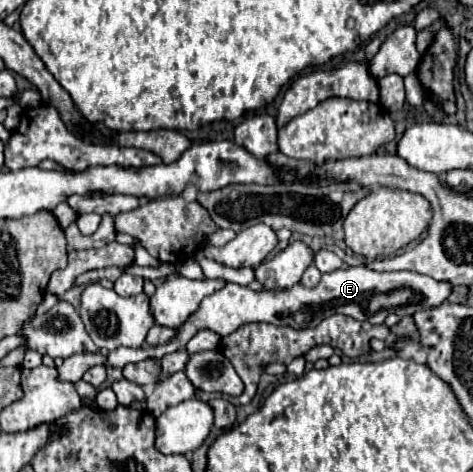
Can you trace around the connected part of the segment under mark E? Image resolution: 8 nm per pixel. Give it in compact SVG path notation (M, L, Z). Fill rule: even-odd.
M364 265L360 267L350 267L350 269L338 269L334 273L326 273L322 275L322 281L308 289L304 285L294 285L292 289L286 291L268 291L262 289L260 293L248 289L248 287L240 287L236 283L226 283L224 289L208 295L200 309L178 329L180 337L176 337L176 341L170 341L168 345L158 345L158 347L140 347L140 349L130 349L130 347L118 347L114 351L108 351L108 365L110 367L124 367L128 363L138 363L144 361L146 357L162 357L166 353L174 353L180 347L184 347L188 343L188 339L192 335L196 335L200 329L212 329L214 333L218 333L220 337L230 335L232 331L236 331L240 325L244 323L254 323L254 321L264 321L264 323L274 323L274 325L292 325L294 329L306 329L306 327L316 327L324 317L330 317L334 313L344 313L350 317L356 317L360 321L370 321L370 323L384 323L388 313L396 313L400 317L406 315L414 315L416 311L424 311L424 309L432 309L442 305L452 293L452 285L448 281L438 281L430 275L422 275L416 271L390 271L390 273L378 273L378 271L370 271ZM404 289L408 291L408 299L404 305L398 307L382 307L376 313L370 313L368 305L372 295L388 295L392 291Z

